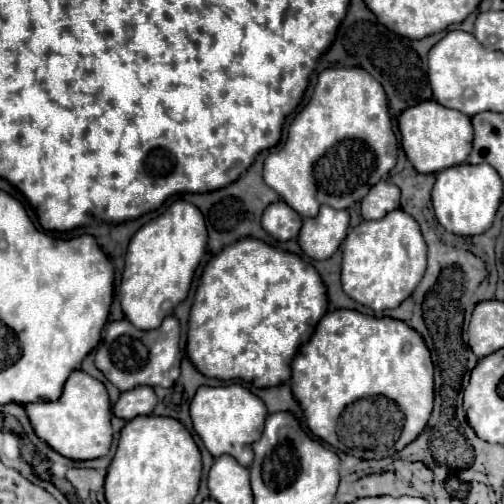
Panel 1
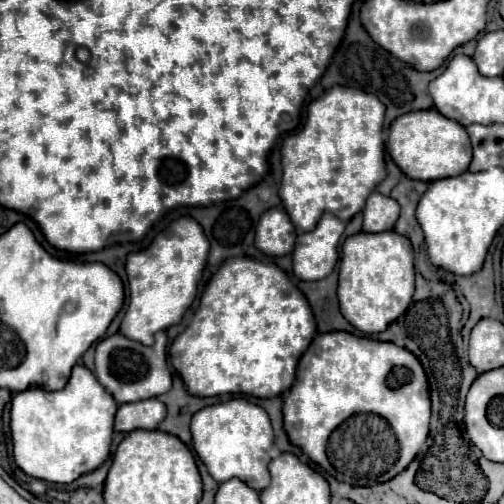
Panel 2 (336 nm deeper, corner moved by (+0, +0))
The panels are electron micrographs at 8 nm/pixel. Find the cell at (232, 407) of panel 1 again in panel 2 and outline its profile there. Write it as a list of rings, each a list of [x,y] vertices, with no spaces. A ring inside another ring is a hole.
[[[229,399],[225,403],[203,407],[191,419],[191,435],[197,455],[217,483],[237,477],[255,491],[269,485],[267,465],[271,461],[269,449],[273,445],[273,429],[263,407],[253,405],[247,399]]]

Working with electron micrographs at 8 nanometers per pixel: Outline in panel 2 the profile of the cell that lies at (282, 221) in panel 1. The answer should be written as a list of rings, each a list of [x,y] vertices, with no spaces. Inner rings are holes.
[[[281,207],[267,209],[261,215],[255,235],[255,245],[259,251],[267,255],[287,255],[293,251],[295,239],[295,227]]]

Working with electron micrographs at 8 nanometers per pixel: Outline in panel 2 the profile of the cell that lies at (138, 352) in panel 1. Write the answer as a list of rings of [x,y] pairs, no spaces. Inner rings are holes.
[[[159,331],[155,335],[155,343],[151,347],[141,345],[137,341],[129,341],[119,333],[101,339],[95,349],[95,377],[119,405],[167,393],[171,389],[171,371],[167,367],[165,331]]]

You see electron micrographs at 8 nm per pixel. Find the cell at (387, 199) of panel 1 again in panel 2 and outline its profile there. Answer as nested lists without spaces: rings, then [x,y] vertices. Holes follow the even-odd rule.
[[[373,191],[363,209],[363,231],[367,233],[381,233],[393,229],[399,217],[397,201]]]

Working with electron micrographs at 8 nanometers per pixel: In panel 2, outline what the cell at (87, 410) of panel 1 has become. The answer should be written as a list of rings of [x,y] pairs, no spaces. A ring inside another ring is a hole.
[[[75,365],[71,379],[61,391],[27,389],[17,393],[11,407],[11,437],[15,463],[31,477],[71,483],[79,475],[97,469],[107,457],[113,439],[115,399],[97,383],[85,365]]]

